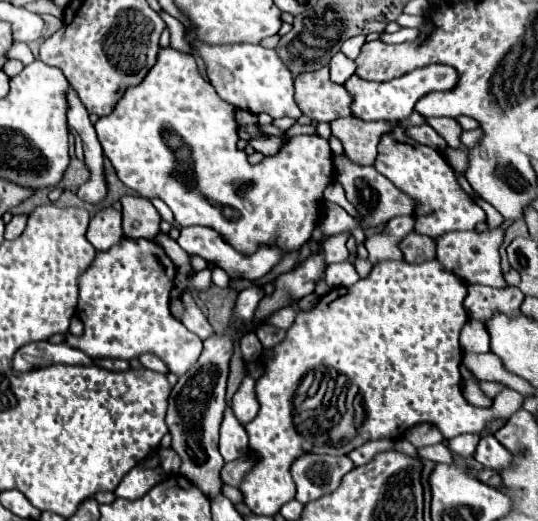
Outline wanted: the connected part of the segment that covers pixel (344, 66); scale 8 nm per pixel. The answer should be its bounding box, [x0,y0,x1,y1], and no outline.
[329,52,355,84]

